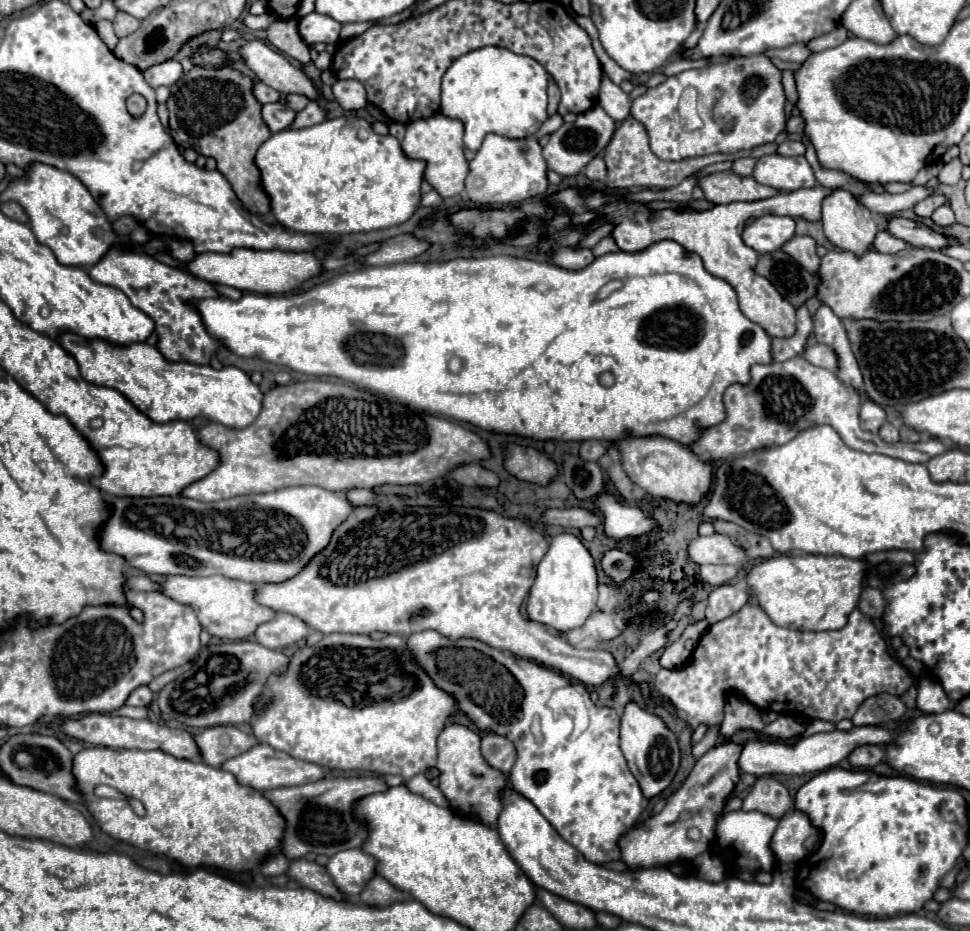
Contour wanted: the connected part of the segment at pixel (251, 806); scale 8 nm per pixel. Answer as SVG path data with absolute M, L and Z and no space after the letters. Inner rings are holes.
M86 746L72 758L72 774L76 782L76 790L86 802L90 814L94 816L96 824L108 836L128 842L136 848L164 854L184 866L200 868L212 866L222 868L228 872L242 872L256 868L268 852L276 852L276 840L280 840L280 828L284 828L284 820L276 816L276 808L264 800L262 792L242 786L230 772L222 768L212 768L204 762L192 762L174 758L162 750L114 750L114 748L100 748L100 746ZM96 784L108 784L120 790L126 796L134 796L144 804L146 814L138 816L130 808L126 800L110 800L98 798L92 794Z

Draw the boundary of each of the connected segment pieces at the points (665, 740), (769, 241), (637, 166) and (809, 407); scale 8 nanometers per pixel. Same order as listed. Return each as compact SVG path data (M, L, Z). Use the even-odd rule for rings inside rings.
M630 702L624 710L624 716L622 716L620 748L624 752L630 772L638 780L640 790L646 798L654 798L670 786L672 778L676 776L678 764L680 764L680 748L678 748L676 736L666 728L662 718L658 718L656 714Z
M766 214L744 228L744 242L758 254L770 254L796 234L796 220L790 216Z
M626 118L620 128L616 128L612 140L608 142L606 150L604 150L604 160L606 160L606 166L608 166L608 176L606 176L606 188L610 190L626 190L626 188L634 188L634 186L640 186L640 188L674 188L678 186L686 176L694 174L694 170L700 170L708 164L714 164L714 162L726 162L726 160L738 160L742 156L752 156L752 158L762 158L766 154L774 154L778 150L778 144L762 144L758 148L752 148L752 150L740 150L740 152L734 152L734 154L710 154L710 156L700 156L700 158L688 158L688 160L680 160L680 162L666 162L666 160L660 160L652 150L650 150L650 144L648 144L648 134L646 134L646 128L632 120L632 118Z
M796 356L786 362L772 362L772 364L756 364L750 368L750 382L748 384L732 384L724 392L724 406L726 418L724 422L710 426L700 432L698 440L690 444L690 450L696 456L710 454L712 460L724 460L730 456L748 454L766 446L780 446L792 440L800 428L810 428L814 424L830 424L836 428L840 438L854 450L862 452L880 452L892 458L900 458L904 462L918 462L926 464L930 458L944 454L950 450L942 440L930 438L926 442L906 444L896 442L888 444L878 438L878 434L864 432L860 428L860 394L854 388L848 388L838 376L830 370L816 368L808 364L802 356ZM770 370L780 370L778 378L770 380Z

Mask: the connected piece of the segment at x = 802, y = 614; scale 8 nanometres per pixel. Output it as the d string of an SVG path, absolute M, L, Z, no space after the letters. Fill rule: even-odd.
M774 556L756 564L744 582L776 626L794 630L838 630L846 624L848 612L858 606L866 568L870 566L864 560L848 560L844 556Z

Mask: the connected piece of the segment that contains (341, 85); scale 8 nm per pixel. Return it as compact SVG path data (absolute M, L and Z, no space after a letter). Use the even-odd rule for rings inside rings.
M336 80L332 92L344 110L360 110L368 104L364 86L358 80Z

